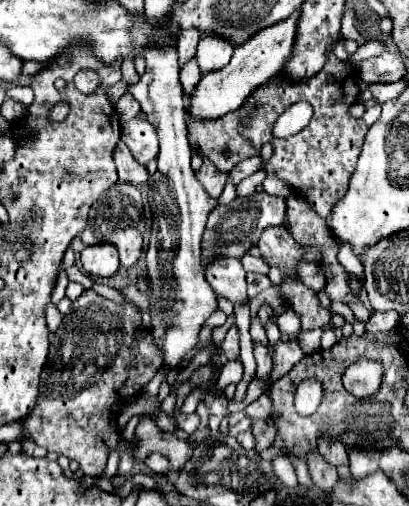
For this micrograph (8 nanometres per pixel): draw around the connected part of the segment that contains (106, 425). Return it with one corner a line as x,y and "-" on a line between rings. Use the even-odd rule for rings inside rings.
84,290
78,300
72,302
70,312
64,316
62,326
54,334
54,340
50,344
48,362
40,376
40,394
38,402
30,414
30,418
24,422
24,432
42,448
46,450
58,450
60,454
68,456
70,460
76,460
80,464
80,470
88,476
100,476
106,468
108,454
116,448
120,440
120,430
116,426
116,412
124,404
124,400
130,400
134,390
138,390
138,384
144,384
156,374
156,370
162,366
160,350
154,346
152,336
148,334
138,346
134,346
132,332
136,324
140,324
142,318
138,314
138,308
134,304
120,306
116,302
110,302
108,298
96,294
94,290

